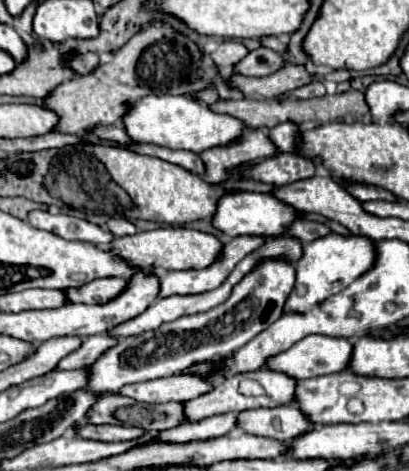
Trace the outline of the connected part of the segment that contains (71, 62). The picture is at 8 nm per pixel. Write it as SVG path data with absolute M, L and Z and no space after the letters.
M75 47L75 51L71 55L61 57L61 63L67 69L71 69L75 75L87 75L97 69L99 55L93 51L79 51L79 47Z

